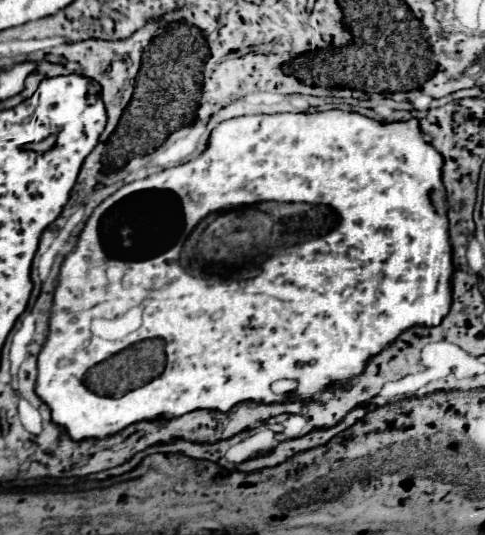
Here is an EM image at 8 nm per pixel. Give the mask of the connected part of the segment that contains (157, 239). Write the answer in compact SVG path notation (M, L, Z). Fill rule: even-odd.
M342 109L316 111L316 113L274 113L274 115L262 113L262 115L244 115L244 117L222 121L220 125L212 129L206 149L196 159L190 159L184 165L176 165L172 169L148 175L144 179L128 183L126 187L120 187L116 193L106 197L94 209L94 213L88 217L84 229L78 235L76 247L72 249L70 255L64 257L60 265L60 275L54 289L54 303L52 303L50 321L48 321L50 333L38 355L38 379L36 379L36 395L48 405L52 413L52 423L64 427L70 439L74 441L104 439L104 437L116 435L118 431L138 421L176 419L196 409L226 413L242 401L280 403L280 397L274 395L270 389L270 385L278 379L298 381L296 401L302 401L302 403L310 403L318 393L322 393L328 387L330 389L350 387L350 383L358 375L362 375L362 371L366 369L366 363L374 355L390 347L400 337L400 333L416 325L436 327L450 311L450 303L452 303L450 279L454 273L454 265L452 265L452 247L448 237L448 215L446 215L448 203L446 203L446 197L444 197L446 191L442 185L442 165L444 165L442 155L430 143L424 141L416 119L382 123L382 121L364 117L360 113L350 113ZM262 201L278 201L278 203L306 201L312 205L326 205L338 211L340 225L338 229L330 231L324 237L312 239L310 243L280 247L280 250L275 251L263 263L260 275L250 279L232 279L214 275L214 283L208 283L202 277L192 277L180 267L178 255L182 251L184 241L208 213L216 213L216 211L240 207L240 205L254 205ZM136 305L144 309L144 325L138 331L124 337L122 341L106 341L90 333L92 319L96 317L112 319Z

